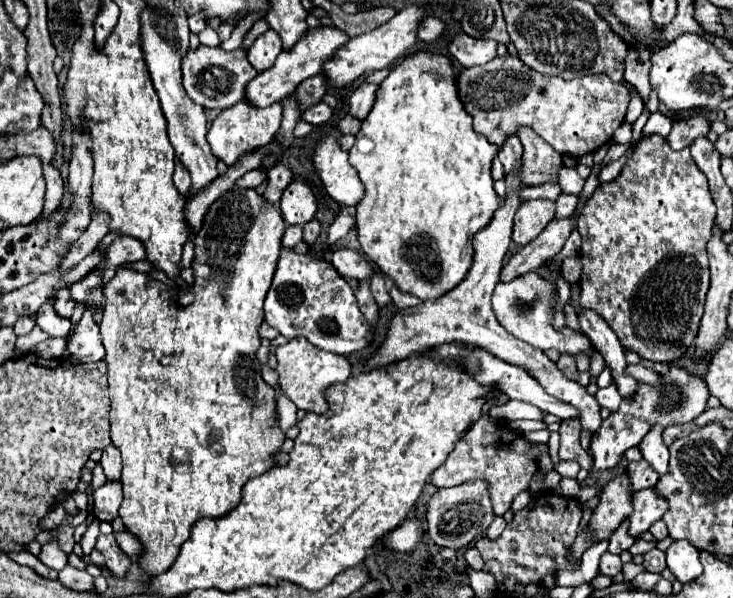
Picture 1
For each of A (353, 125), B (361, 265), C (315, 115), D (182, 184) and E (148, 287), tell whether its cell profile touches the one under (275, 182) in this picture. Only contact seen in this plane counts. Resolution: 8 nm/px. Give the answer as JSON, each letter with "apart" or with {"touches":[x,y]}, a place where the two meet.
{"A":"apart","B":"apart","C":"apart","D":"apart","E":{"touches":[270,200]}}

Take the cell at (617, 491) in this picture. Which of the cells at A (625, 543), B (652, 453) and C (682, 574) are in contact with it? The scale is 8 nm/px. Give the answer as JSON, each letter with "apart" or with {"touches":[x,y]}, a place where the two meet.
{"A":{"touches":[617,527]},"B":"apart","C":"apart"}

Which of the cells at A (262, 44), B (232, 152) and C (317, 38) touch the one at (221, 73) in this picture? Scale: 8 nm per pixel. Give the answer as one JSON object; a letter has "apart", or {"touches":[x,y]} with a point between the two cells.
{"A":{"touches":[251,63]},"B":{"touches":[230,106]},"C":{"touches":[246,84]}}

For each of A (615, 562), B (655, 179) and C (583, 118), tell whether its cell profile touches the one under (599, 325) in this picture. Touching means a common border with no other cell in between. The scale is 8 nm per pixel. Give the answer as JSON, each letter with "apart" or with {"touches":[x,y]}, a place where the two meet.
{"A":"apart","B":{"touches":[599,315]},"C":"apart"}

